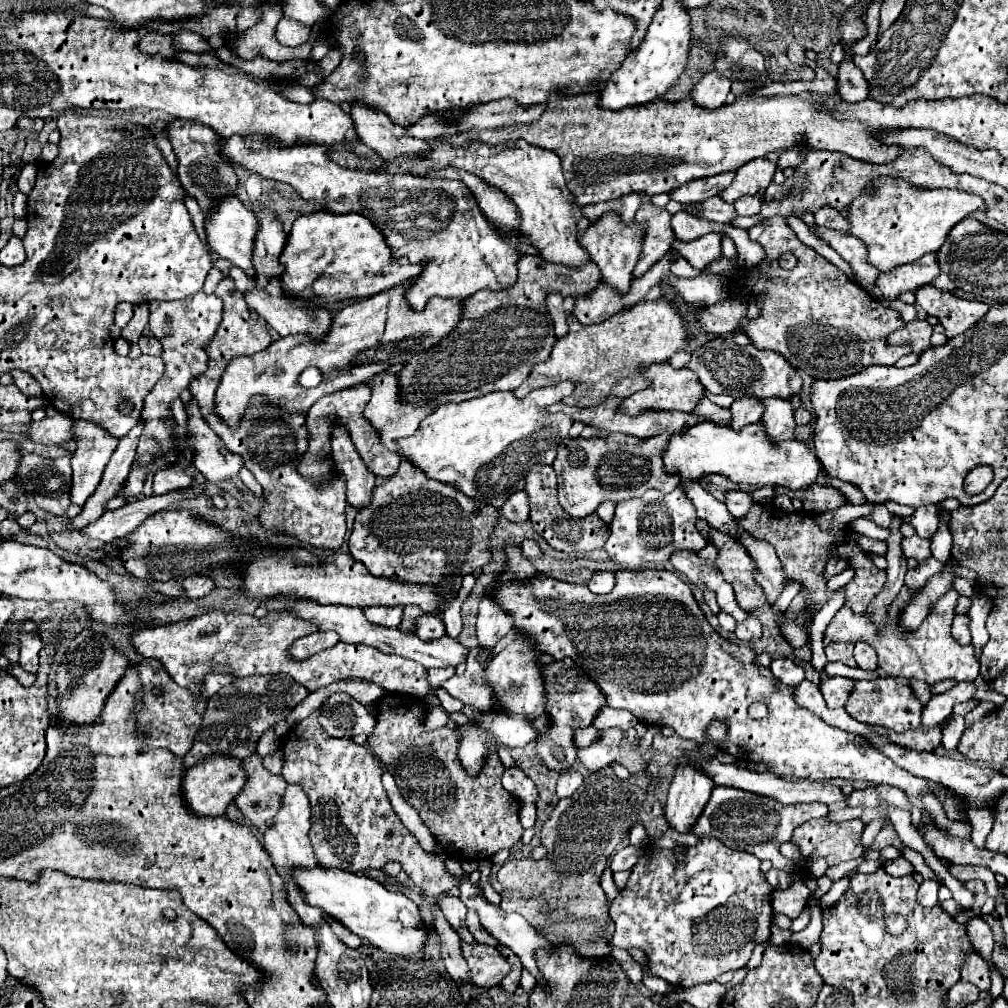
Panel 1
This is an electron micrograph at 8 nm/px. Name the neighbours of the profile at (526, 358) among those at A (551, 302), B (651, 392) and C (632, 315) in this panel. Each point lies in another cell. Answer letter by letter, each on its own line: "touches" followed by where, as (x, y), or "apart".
A: touches (546, 297)
B: apart
C: touches (535, 364)

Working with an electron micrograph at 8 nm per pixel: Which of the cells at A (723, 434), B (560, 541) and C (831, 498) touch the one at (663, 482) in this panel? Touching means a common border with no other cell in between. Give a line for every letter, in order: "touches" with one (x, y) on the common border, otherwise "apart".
A: touches (664, 465)
B: touches (560, 503)
C: apart

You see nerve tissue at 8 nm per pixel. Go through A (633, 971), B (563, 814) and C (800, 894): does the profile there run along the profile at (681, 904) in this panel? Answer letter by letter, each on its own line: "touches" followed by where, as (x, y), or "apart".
A: touches (619, 948)
B: touches (608, 913)
C: touches (771, 901)

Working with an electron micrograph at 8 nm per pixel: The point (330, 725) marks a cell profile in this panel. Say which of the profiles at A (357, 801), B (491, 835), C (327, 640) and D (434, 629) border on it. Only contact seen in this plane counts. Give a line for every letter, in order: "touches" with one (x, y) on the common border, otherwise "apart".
A: touches (327, 732)
B: touches (374, 725)
C: apart
D: apart

